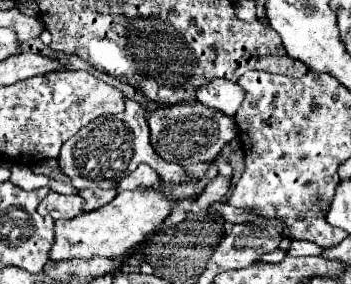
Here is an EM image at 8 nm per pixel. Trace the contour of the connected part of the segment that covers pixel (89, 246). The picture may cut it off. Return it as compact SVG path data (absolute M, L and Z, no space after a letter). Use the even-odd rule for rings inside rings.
M159 189L119 191L115 199L95 211L83 213L71 221L55 221L55 241L49 253L51 261L93 259L93 257L123 257L143 243L169 215L171 199Z

